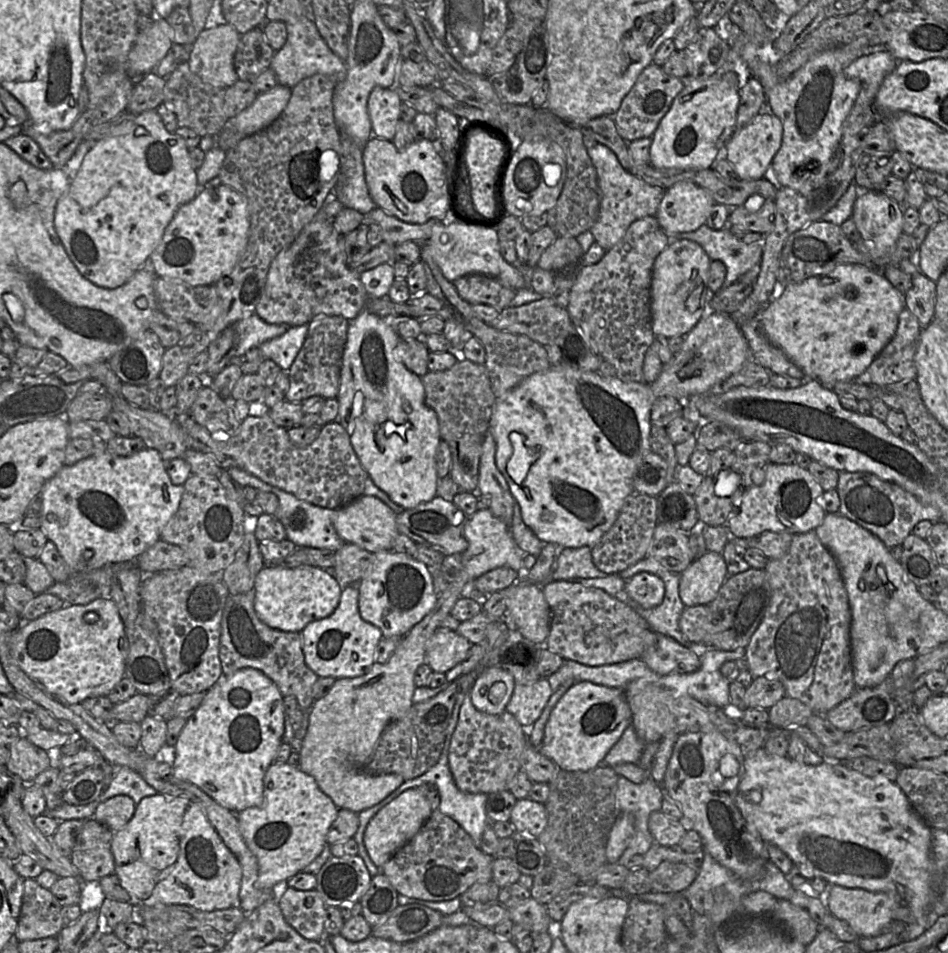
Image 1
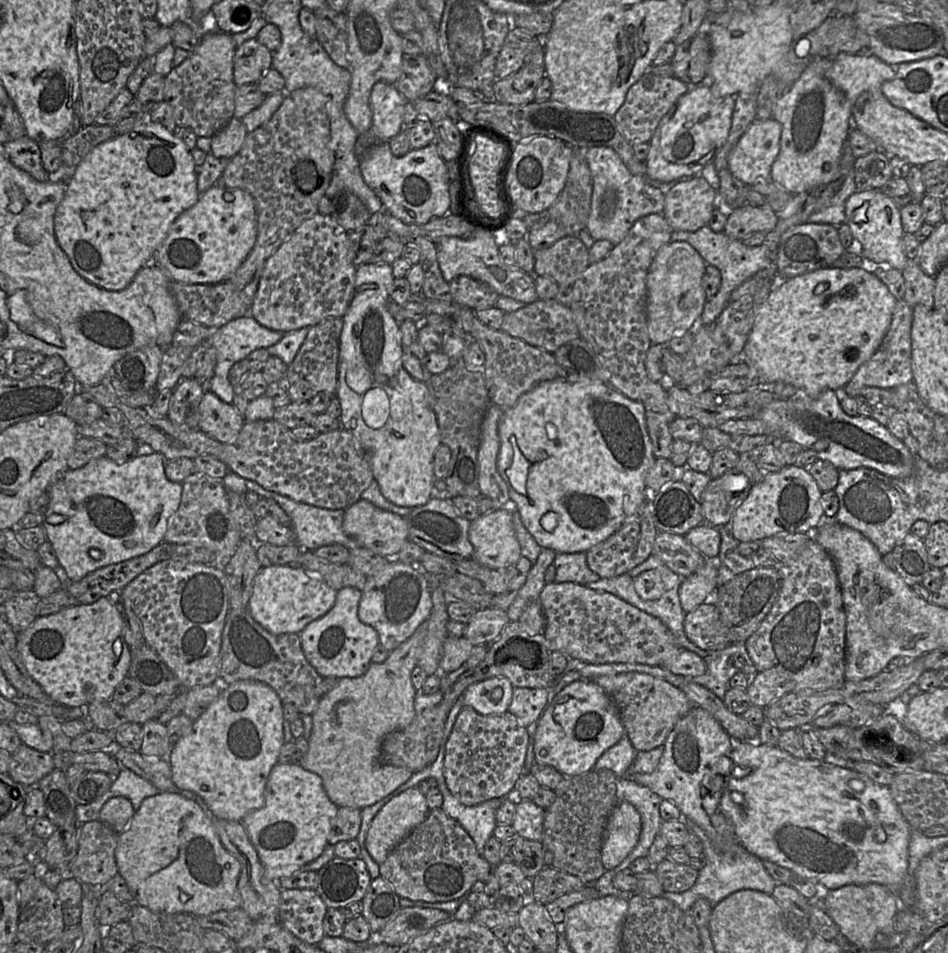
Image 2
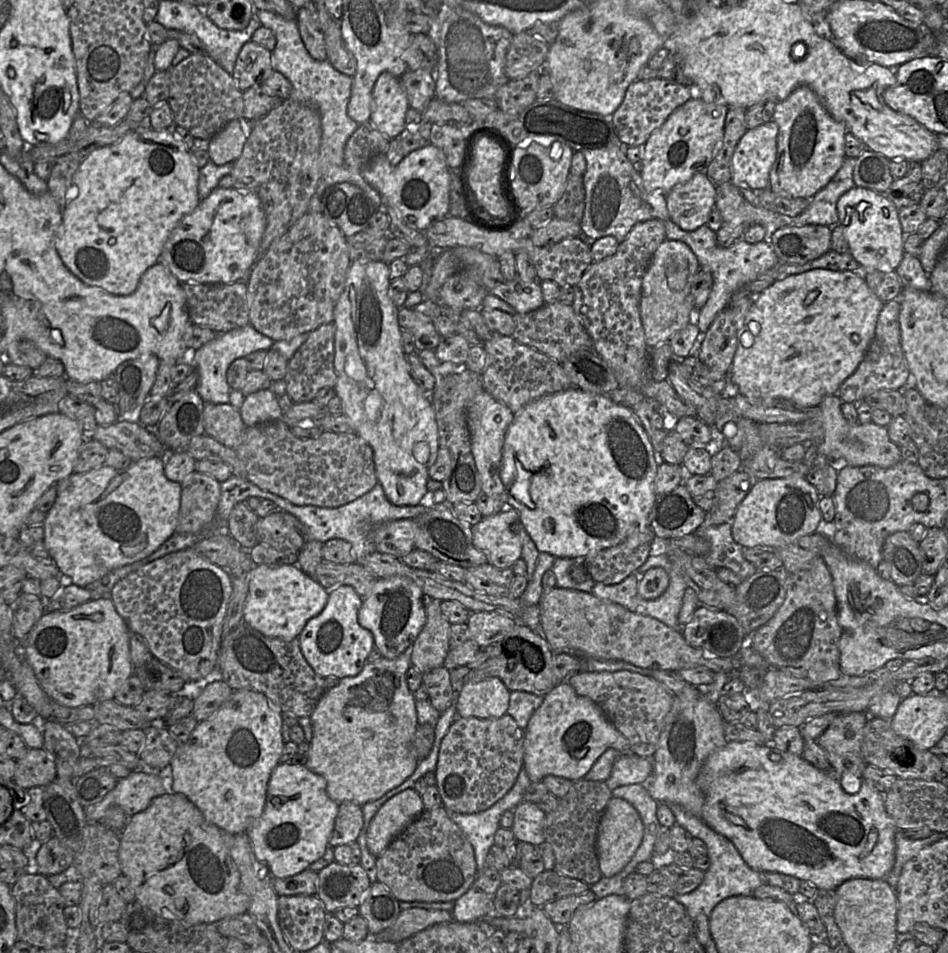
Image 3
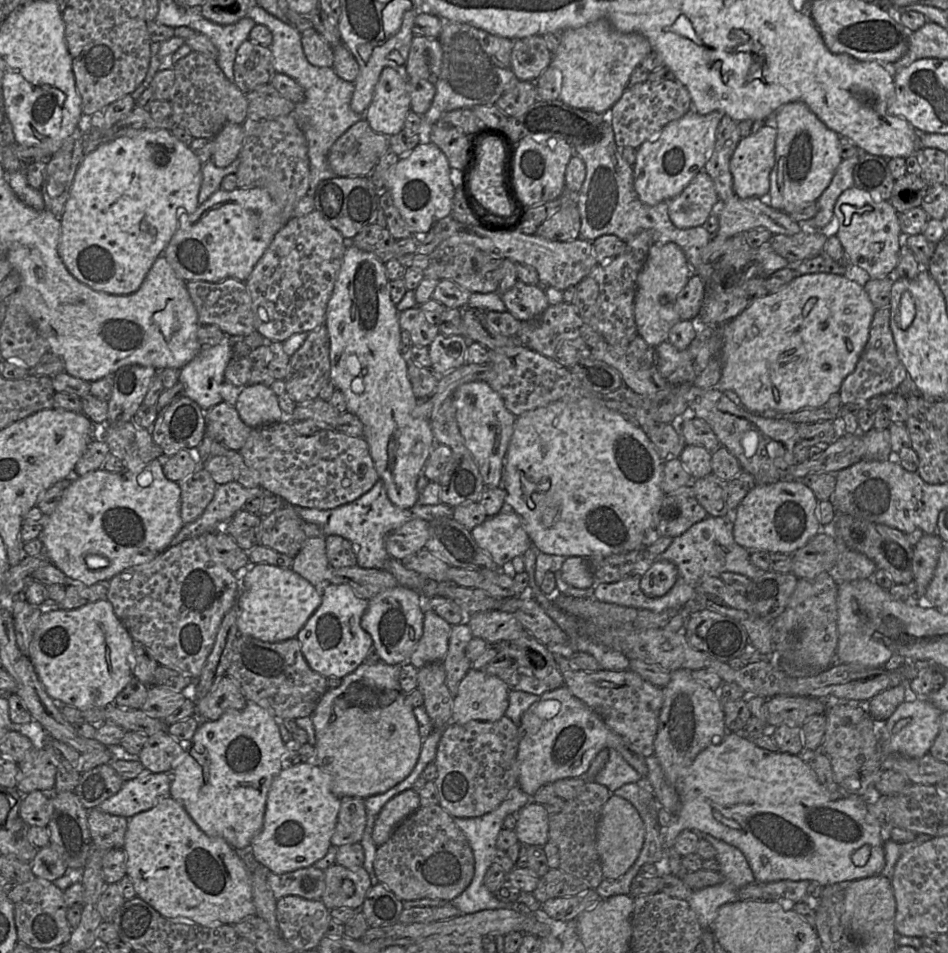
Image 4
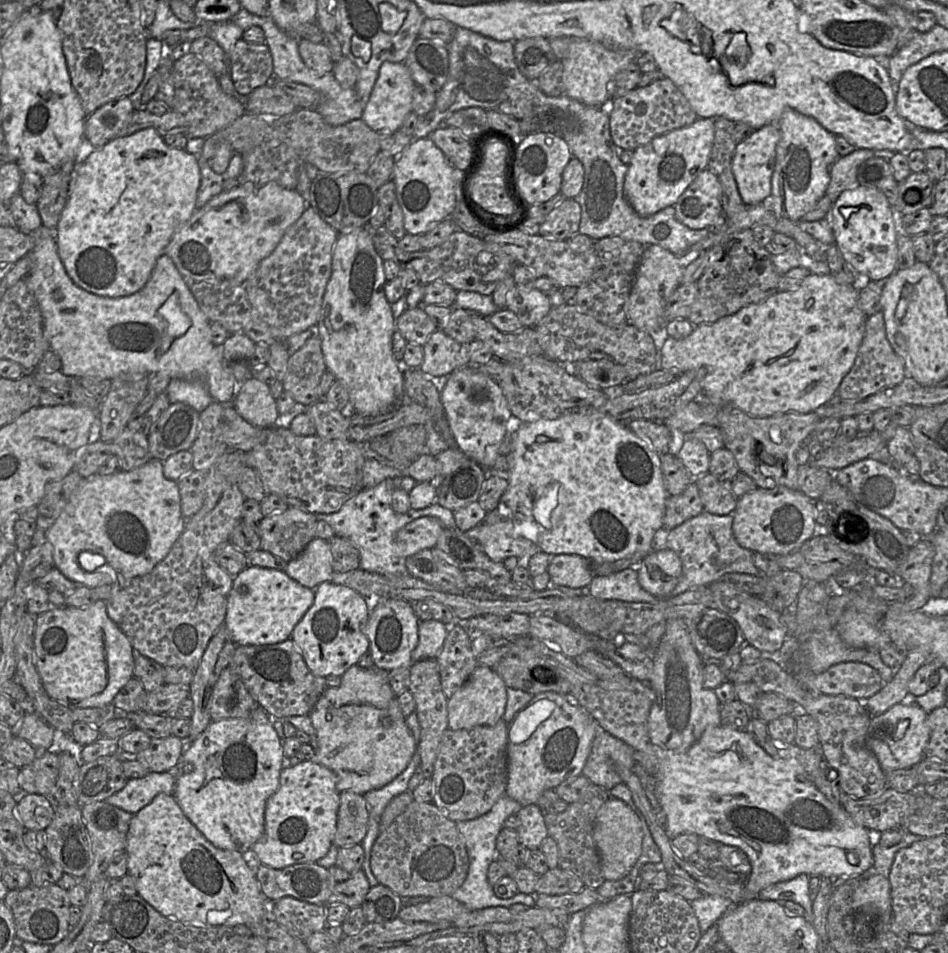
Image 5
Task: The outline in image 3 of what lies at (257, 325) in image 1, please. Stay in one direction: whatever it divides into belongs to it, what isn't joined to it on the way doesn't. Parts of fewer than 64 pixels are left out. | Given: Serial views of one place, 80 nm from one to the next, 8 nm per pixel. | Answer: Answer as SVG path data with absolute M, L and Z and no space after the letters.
M250 323L246 326L218 334L199 349L188 355L188 362L198 372L198 381L195 390L204 403L222 404L229 403L231 387L227 382L227 370L230 364L238 359L245 358L256 350L268 351L275 341L258 332Z

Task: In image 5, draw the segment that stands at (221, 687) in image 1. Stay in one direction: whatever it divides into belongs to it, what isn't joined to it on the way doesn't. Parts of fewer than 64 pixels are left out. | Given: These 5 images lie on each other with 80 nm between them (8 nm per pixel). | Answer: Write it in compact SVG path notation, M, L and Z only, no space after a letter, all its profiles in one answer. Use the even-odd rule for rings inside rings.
M255 708L246 718L211 721L190 745L184 742L184 753L178 765L168 771L176 778L173 796L185 816L215 847L244 854L264 835L266 803L279 787L283 757L283 743L263 708ZM187 763L193 770L178 775L177 771Z

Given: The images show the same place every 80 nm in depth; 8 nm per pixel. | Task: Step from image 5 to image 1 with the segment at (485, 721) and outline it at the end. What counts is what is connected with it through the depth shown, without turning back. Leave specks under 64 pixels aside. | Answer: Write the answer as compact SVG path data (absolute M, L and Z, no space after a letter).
M488 667L470 689L471 703L480 712L498 715L505 711L515 681L513 676L498 667Z

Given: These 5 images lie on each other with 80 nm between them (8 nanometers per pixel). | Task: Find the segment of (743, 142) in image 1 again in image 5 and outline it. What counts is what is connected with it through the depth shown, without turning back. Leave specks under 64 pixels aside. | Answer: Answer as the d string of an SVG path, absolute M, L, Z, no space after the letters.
M765 125L737 143L731 162L739 194L745 205L755 205L771 194L772 175L776 165L776 148L781 138L778 126Z

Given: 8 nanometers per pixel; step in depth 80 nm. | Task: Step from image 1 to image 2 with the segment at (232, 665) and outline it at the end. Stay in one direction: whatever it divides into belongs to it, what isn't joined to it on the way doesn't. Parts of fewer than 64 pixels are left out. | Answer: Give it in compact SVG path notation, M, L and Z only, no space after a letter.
M247 607L229 610L222 633L220 676L228 684L241 680L262 682L275 690L282 704L293 704L300 714L312 715L322 698L323 677L307 661L300 634L274 635L251 616Z

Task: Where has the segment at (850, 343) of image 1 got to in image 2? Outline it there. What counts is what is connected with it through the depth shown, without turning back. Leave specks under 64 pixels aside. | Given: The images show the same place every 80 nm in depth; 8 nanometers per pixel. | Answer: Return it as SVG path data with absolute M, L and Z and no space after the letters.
M826 267L810 273L802 274L785 281L780 287L772 290L767 299L761 304L754 318L748 339L740 353L740 358L755 371L759 384L766 385L773 382L784 382L794 386L797 391L803 391L810 398L817 398L825 390L840 391L850 381L858 368L869 360L881 345L883 338L889 330L892 315L897 299L888 287L873 272L863 268L834 268Z

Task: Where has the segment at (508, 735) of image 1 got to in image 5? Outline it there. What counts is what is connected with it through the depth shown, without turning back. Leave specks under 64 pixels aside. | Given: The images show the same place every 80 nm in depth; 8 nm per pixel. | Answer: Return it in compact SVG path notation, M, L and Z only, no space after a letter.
M501 718L494 726L476 726L471 729L462 729L462 730L446 729L439 745L438 754L434 766L434 772L432 774L432 780L433 780L432 802L450 820L454 822L472 820L487 813L493 807L493 805L499 799L499 797L505 794L505 789L507 785L507 722L503 721Z

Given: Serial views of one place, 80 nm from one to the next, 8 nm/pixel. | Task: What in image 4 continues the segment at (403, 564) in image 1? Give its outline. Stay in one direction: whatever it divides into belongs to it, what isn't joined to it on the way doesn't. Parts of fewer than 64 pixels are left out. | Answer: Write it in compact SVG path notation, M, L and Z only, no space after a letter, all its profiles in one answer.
M399 585L368 601L368 608L362 616L360 625L371 636L380 661L389 665L408 663L423 633L424 613L420 608L420 600L418 592Z

